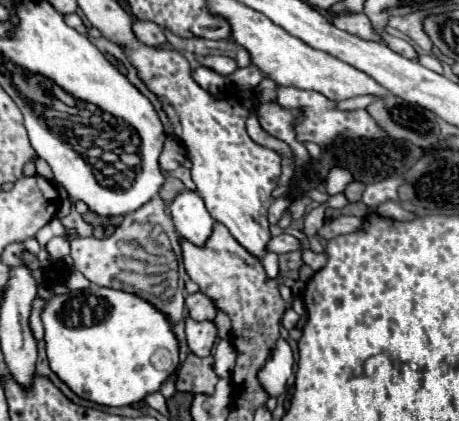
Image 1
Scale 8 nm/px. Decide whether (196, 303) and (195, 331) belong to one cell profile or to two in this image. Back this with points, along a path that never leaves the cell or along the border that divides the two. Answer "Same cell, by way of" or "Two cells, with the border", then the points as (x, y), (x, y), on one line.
Two cells, with the border (186, 314), (190, 315), (192, 317), (192, 320), (197, 320), (198, 322), (203, 322), (206, 320), (212, 321)

